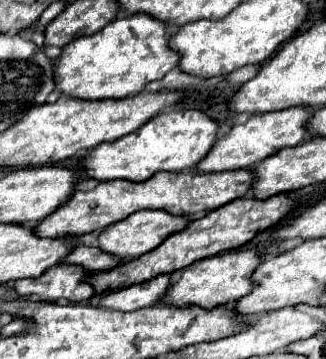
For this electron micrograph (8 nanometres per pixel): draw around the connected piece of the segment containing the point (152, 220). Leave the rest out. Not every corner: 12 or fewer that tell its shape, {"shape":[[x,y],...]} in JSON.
{"shape":[[141,210],[99,234],[99,248],[121,260],[155,250],[187,220]]}

